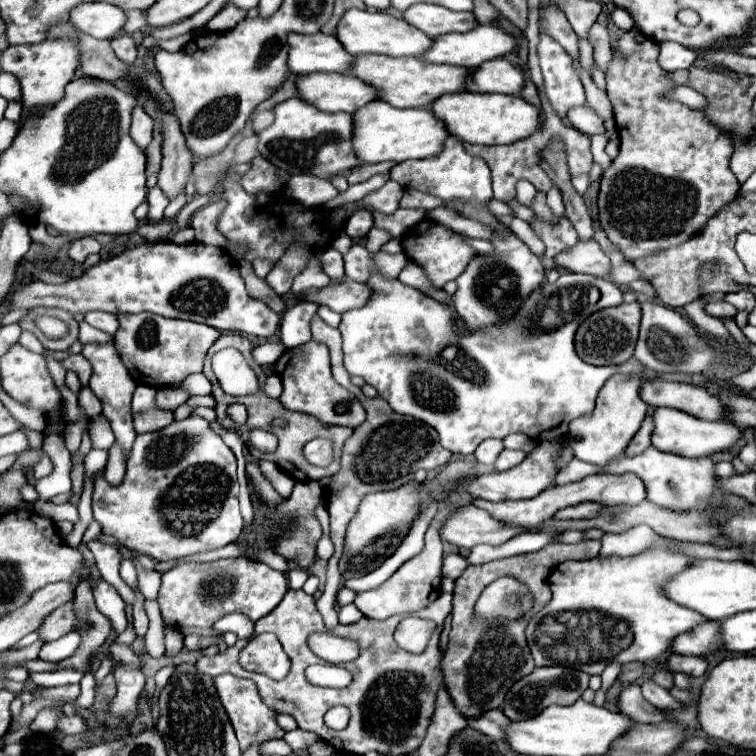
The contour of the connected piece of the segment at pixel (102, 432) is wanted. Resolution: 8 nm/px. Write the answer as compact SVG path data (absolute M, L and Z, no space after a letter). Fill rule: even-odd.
M102 415L92 419L92 423L90 423L90 437L98 439L98 447L104 447L104 449L108 449L114 443L114 433L110 429L110 423Z

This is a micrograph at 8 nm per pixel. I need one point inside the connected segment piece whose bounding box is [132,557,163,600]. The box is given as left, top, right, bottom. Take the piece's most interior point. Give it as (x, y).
(149, 582)

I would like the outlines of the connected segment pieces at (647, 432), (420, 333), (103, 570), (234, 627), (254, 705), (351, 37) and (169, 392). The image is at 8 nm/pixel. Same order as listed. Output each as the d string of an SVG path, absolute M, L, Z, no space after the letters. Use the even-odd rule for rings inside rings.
M648 407L648 413L646 413L646 419L642 421L642 427L638 429L638 433L636 433L636 435L632 437L632 441L628 443L624 455L632 457L632 455L638 455L640 451L644 451L644 449L650 447L650 435L652 435L652 429L654 429L652 413L654 413L654 407Z
M372 273L368 285L374 291L368 305L342 313L338 325L346 371L372 385L396 413L412 415L432 425L440 435L440 445L458 455L472 455L488 437L502 439L520 431L532 439L562 441L566 447L556 455L556 463L562 469L574 457L568 447L568 429L558 429L558 433L546 431L592 413L598 391L614 371L632 371L648 381L656 377L656 373L640 367L634 357L628 363L600 369L584 363L574 351L578 325L588 315L622 303L622 291L608 279L578 273L560 275L554 283L554 295L572 291L572 287L598 287L600 301L596 305L580 303L576 315L556 329L545 331L534 317L538 303L547 300L540 299L547 296L536 288L510 321L497 325L497 334L472 331L468 335L456 331L452 311L446 305L426 297L422 291L398 279L386 279L380 273ZM450 345L458 347L458 355L454 365L442 367L438 365L440 351Z
M92 539L92 541L88 541L88 549L92 551L92 555L96 559L96 567L100 569L100 575L118 589L120 597L124 599L126 604L133 606L135 593L118 575L118 565L120 565L120 559L122 559L118 547L102 543L98 539Z
M230 613L222 619L218 619L214 623L214 629L220 633L232 631L238 635L238 639L250 639L254 635L254 623L246 615L240 615L240 613Z
M224 673L224 675L218 675L214 677L214 687L218 691L218 697L220 697L220 703L224 705L232 725L234 725L234 731L236 731L236 737L240 741L240 747L242 751L246 751L250 745L262 745L264 741L270 741L270 739L280 739L284 735L284 731L278 727L276 723L276 713L272 713L266 703L262 701L260 693L258 693L258 687L256 683L252 683L250 679L240 679L240 677L234 677L230 673Z
M346 11L344 19L340 19L340 27L336 37L340 43L344 43L346 51L352 51L352 55L360 53L372 53L372 55L388 55L388 57L422 57L432 47L432 37L424 35L420 29L412 27L404 19L396 19L386 13L370 13L370 11Z
M168 387L168 389L158 389L156 393L156 407L160 409L176 409L178 405L186 403L190 399L190 393L182 387Z

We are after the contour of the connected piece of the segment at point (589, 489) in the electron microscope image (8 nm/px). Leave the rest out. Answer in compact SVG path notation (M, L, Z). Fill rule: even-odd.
M598 473L598 475L590 475L578 483L568 483L562 487L550 487L548 491L542 491L540 495L532 497L532 499L522 499L522 501L486 501L486 499L476 499L474 505L480 509L486 509L488 513L492 513L492 517L500 519L502 523L508 525L516 525L516 527L524 527L530 533L536 533L542 525L544 519L552 517L558 509L570 507L570 505L578 505L584 501L594 501L600 505L638 505L646 499L646 487L640 481L638 475L634 473L624 473L624 475L606 475L606 473Z

